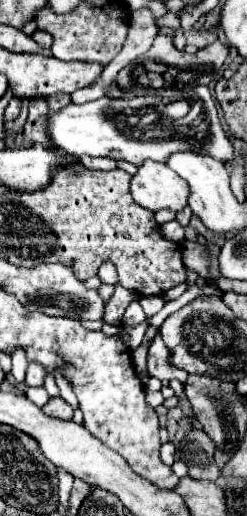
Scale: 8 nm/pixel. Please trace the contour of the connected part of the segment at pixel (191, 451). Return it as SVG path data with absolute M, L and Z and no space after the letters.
M190 430L184 442L180 442L180 458L188 466L188 476L194 480L218 480L222 470L214 462L216 444L204 432Z

